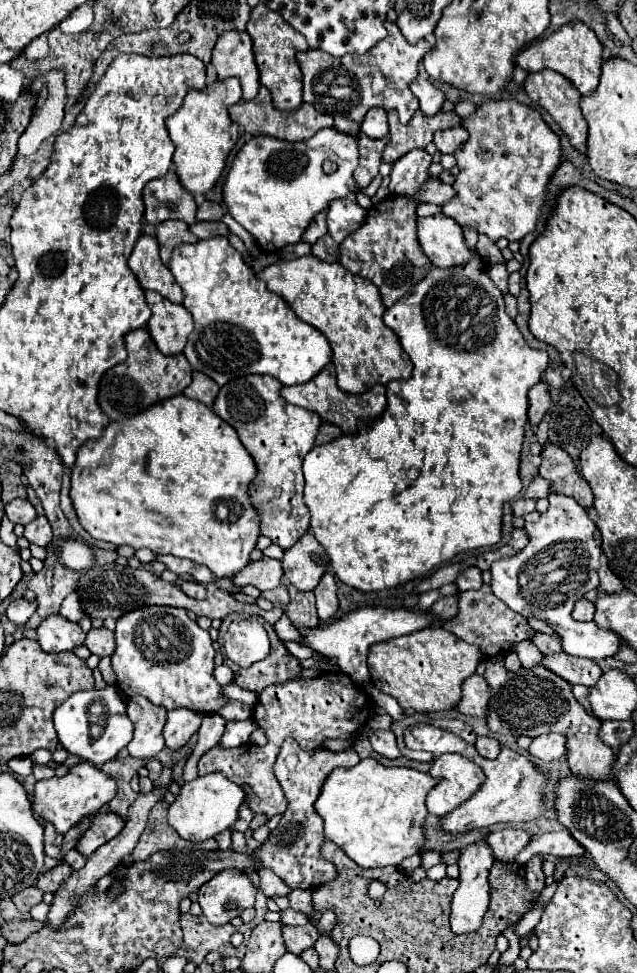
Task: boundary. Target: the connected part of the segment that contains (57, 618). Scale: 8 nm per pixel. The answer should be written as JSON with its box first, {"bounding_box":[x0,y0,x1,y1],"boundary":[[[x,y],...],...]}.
{"bounding_box":[37,615,85,653],"boundary":[[[49,615],[37,627],[37,641],[45,653],[73,651],[75,647],[83,645],[85,631],[79,627],[79,623],[67,621],[61,615]]]}

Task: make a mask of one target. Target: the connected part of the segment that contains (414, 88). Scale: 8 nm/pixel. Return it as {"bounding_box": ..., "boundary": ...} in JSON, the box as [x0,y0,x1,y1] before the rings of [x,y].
{"bounding_box":[411,75,445,115],"boundary":[[[419,75],[411,83],[411,93],[419,99],[419,111],[423,111],[427,115],[435,115],[437,111],[441,111],[441,105],[445,101],[445,93],[441,89],[437,89],[429,79]]]}

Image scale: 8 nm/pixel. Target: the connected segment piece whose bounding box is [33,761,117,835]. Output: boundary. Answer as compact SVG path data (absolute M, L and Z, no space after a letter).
M83 761L75 765L67 775L53 777L47 781L39 781L35 785L35 797L33 797L33 811L41 817L53 823L57 833L65 835L71 827L75 827L83 817L95 815L103 805L107 805L117 793L117 783L105 775L95 765Z

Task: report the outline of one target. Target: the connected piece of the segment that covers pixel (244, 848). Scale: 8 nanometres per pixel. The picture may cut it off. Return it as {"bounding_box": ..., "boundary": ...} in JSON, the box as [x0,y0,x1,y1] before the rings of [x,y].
{"bounding_box":[231,831,253,857],"boundary":[[[238,831],[232,833],[231,848],[236,852],[245,853],[247,856],[253,857],[253,850],[248,848],[244,833]]]}

